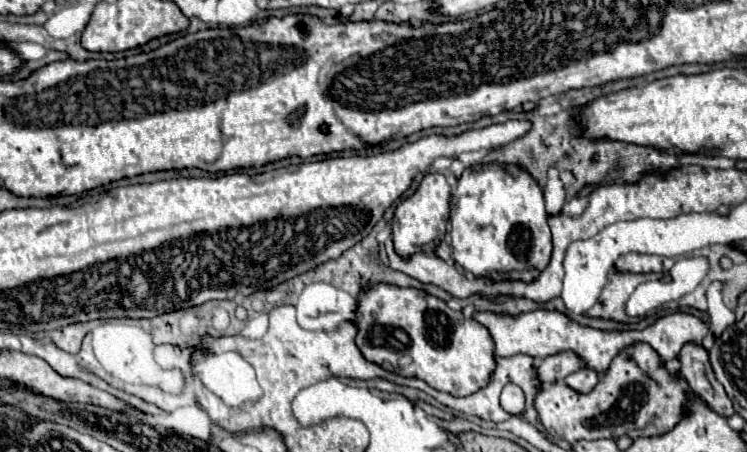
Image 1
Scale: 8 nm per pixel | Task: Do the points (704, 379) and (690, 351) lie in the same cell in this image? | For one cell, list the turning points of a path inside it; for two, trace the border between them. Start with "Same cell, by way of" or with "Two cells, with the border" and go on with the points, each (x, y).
Same cell, by way of (695, 385), (687, 358)

